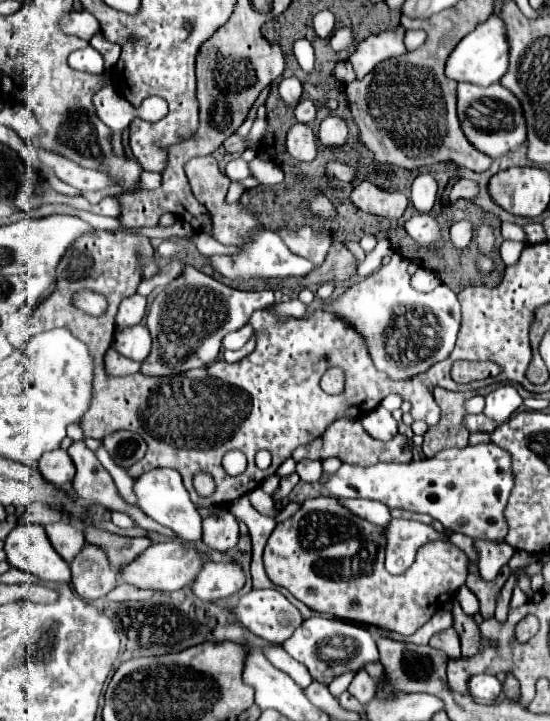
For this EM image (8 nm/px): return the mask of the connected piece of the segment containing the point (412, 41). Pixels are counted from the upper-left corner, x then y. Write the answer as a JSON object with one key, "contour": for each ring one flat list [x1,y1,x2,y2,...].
{"contour":[[407,31,405,35,405,47,407,51,415,51,425,41,425,31]]}

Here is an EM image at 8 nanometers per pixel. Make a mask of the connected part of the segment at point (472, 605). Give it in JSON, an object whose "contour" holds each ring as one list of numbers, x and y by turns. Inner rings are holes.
{"contour":[[465,585,457,591,457,601,459,605,461,605,461,609,463,609,467,615,479,613,479,601,477,601,477,597,475,597]]}

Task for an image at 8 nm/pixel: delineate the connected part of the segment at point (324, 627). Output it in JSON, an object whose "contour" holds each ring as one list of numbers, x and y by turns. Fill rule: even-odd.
{"contour":[[315,615,311,619,305,619,295,633,283,643,283,649,299,663,303,663,313,681,319,681,323,685,329,685,335,677,343,675,343,673,357,673,359,669,363,669,367,663,375,663,377,661,377,645,373,635,355,623,349,621,341,621,341,619,333,619,333,617,323,617,323,615]]}

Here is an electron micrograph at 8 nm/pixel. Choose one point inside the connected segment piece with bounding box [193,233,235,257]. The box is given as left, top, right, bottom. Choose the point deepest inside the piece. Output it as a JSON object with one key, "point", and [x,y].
{"point":[206,245]}

